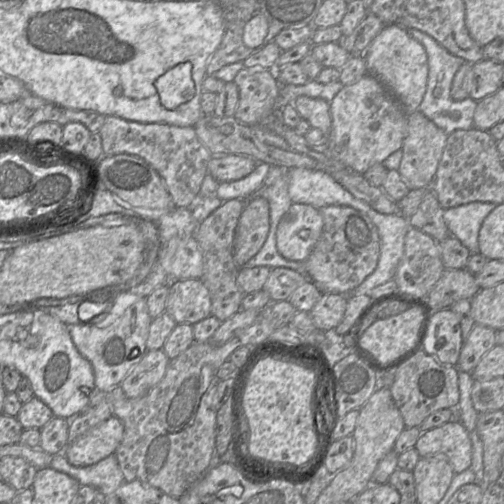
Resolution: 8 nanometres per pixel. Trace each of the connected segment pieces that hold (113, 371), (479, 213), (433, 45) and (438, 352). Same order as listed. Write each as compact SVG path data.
M139 298L108 327L96 328L93 324L84 324L95 317L99 317L99 323L97 324L102 327L103 323L111 319L109 318L109 310L112 304L113 300L107 300L103 303L83 301L78 307L80 324L67 325L76 349L92 365L95 387L98 391L109 391L119 386L124 377L141 361L148 351L146 341L152 318L148 313L145 298Z
M470 202L443 211L450 235L456 237L471 254L479 252L479 231L484 219L498 204Z
M408 28L407 31L411 37L416 39L424 47L428 61L427 86L418 111L434 122L435 125L442 129L447 135L455 130L468 130L474 128L473 115L477 106L477 101L470 97L463 100L454 100L451 97L453 78L459 67L465 61L451 54L428 34L415 28Z
M451 308L435 311L429 321L423 351L441 364L456 366L462 345L458 315Z

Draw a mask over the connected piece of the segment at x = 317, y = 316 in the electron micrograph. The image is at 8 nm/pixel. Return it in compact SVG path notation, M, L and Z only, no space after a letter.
M323 293L309 312L316 328L321 331L333 331L342 321L347 303L347 295Z

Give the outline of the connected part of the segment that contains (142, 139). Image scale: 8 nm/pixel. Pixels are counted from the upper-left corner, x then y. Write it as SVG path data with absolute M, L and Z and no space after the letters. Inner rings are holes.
M106 116L100 131L103 156L131 154L144 159L163 179L175 207L191 207L197 201L212 154L199 140L193 127L164 123L141 123Z

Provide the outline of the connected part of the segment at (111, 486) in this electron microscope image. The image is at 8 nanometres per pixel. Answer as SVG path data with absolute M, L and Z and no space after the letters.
M63 453L52 456L50 468L71 476L81 486L92 486L105 494L115 490L125 482L115 453L96 464L85 467L71 465Z

